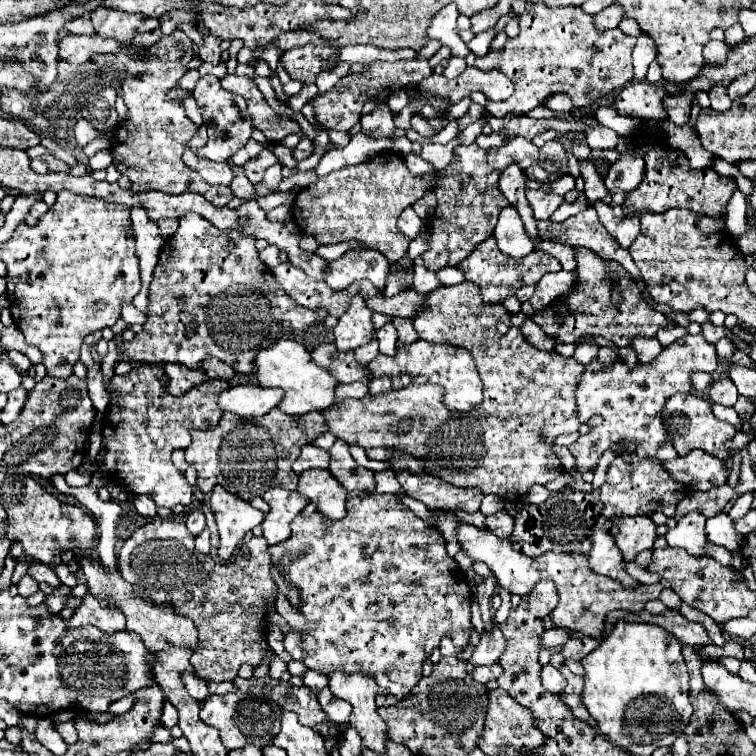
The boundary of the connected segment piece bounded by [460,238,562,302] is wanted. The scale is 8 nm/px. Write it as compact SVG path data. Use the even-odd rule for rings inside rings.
M486 238L482 244L478 244L478 248L474 248L474 252L460 264L460 270L466 274L466 280L478 284L485 302L502 302L506 296L512 296L520 286L532 286L546 272L558 272L560 268L560 262L544 252L530 252L530 256L524 256L522 260L506 256L498 250L494 238Z

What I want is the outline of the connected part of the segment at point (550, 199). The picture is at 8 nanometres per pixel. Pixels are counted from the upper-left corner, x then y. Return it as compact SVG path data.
M526 190L526 198L530 202L530 208L532 208L536 220L548 220L552 216L552 212L562 204L560 196L534 192L534 190Z

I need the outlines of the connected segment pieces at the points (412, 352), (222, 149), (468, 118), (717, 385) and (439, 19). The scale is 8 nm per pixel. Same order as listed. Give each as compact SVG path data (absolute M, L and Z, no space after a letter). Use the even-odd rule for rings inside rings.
M416 340L414 344L398 344L396 356L384 356L378 354L370 362L370 374L372 378L394 378L394 376L424 376L430 384L438 384L444 388L444 404L446 408L454 412L472 412L482 404L484 398L484 386L478 376L478 368L474 364L474 358L464 348L454 348L450 344L432 344L426 340Z
M210 74L202 76L198 80L192 94L198 102L204 124L208 126L208 142L202 150L198 150L198 154L212 160L212 162L230 162L232 154L238 152L250 140L250 134L252 134L252 120L246 110L246 100L242 100L242 96L226 92L220 86L220 80Z
M472 104L472 106L470 106L470 110L468 110L468 114L460 118L460 128L466 128L468 124L476 122L476 120L482 116L482 112L484 112L484 108L482 108L482 106L478 106L478 104Z
M722 378L718 382L714 382L708 390L708 396L712 402L722 404L722 406L734 406L736 398L738 398L738 390L734 386L734 382L730 378Z
M448 4L444 6L432 20L430 26L426 30L426 36L430 40L440 40L444 46L448 46L452 50L454 56L468 56L468 46L462 42L458 26L456 26L456 18L458 18L458 10L456 4Z

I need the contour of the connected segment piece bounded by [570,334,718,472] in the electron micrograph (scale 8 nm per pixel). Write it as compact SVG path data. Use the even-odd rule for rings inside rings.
M702 334L684 338L666 346L650 364L638 364L636 368L628 368L624 362L616 362L612 370L602 368L598 358L592 360L582 372L582 378L576 388L576 402L580 416L602 414L602 428L592 430L582 438L582 444L572 444L570 452L576 458L578 472L586 472L598 464L598 458L604 450L612 448L616 454L628 452L634 458L656 458L658 462L676 458L676 450L662 428L662 408L666 398L676 392L692 392L690 374L696 370L714 372L718 368L718 354L712 344L704 340Z

